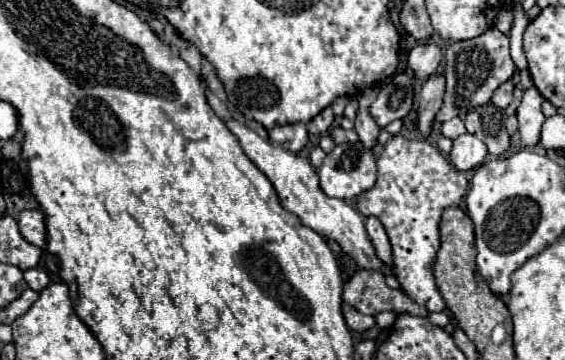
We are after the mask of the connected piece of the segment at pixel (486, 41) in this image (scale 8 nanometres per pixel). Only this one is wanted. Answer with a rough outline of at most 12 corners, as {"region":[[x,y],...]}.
{"region":[[489,28],[445,48],[437,122],[491,100],[513,78],[509,34]]}

